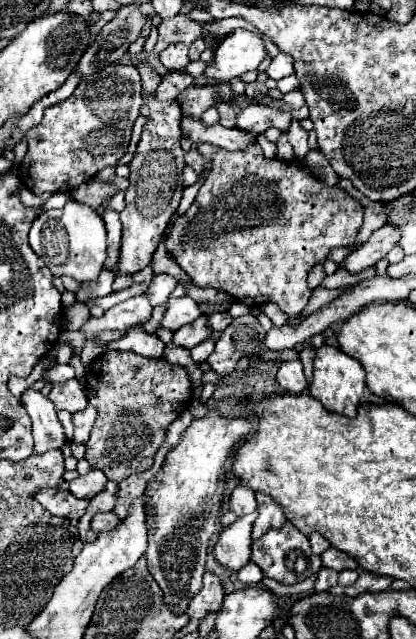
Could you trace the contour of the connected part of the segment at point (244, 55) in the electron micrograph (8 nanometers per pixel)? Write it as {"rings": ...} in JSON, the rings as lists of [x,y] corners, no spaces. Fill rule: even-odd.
{"rings":[[[237,29],[225,39],[221,39],[213,60],[207,65],[205,77],[209,81],[227,83],[233,77],[243,75],[245,71],[255,71],[259,63],[265,59],[267,51],[259,35]]]}

